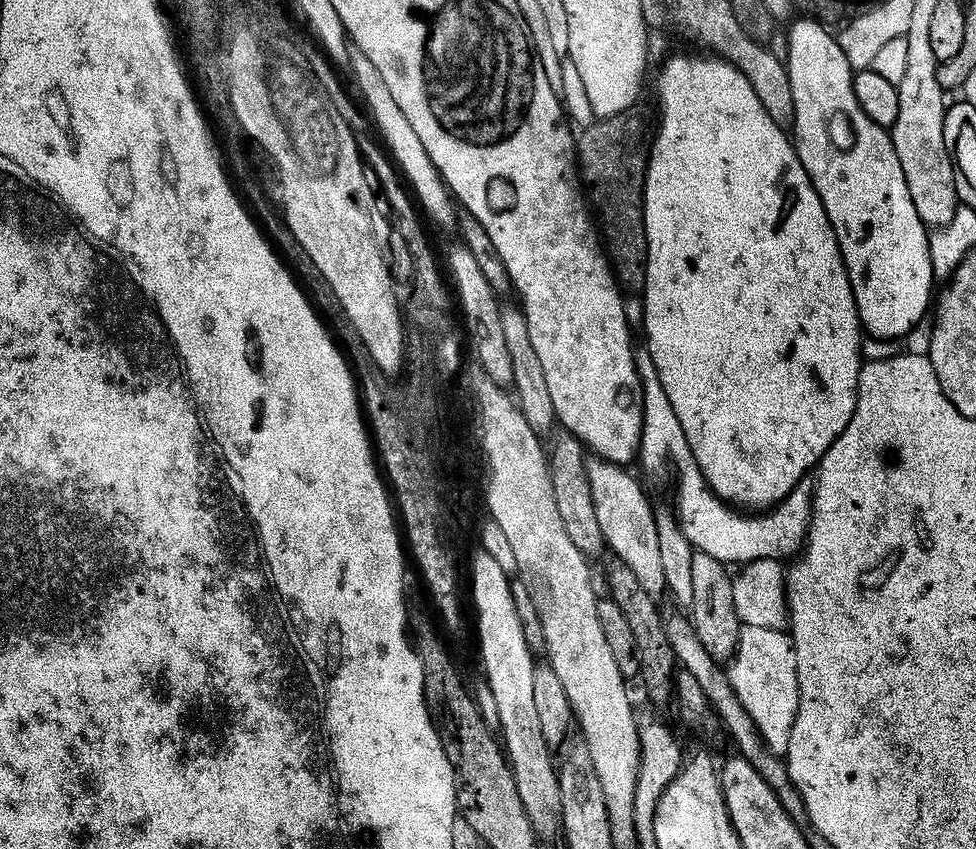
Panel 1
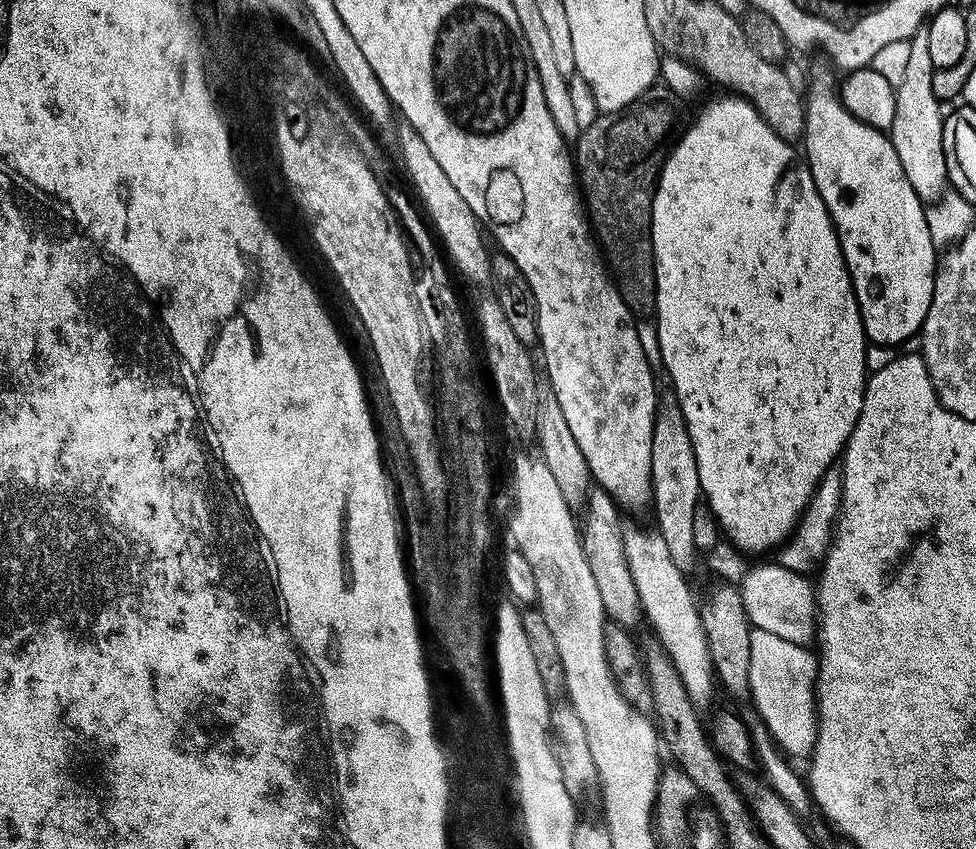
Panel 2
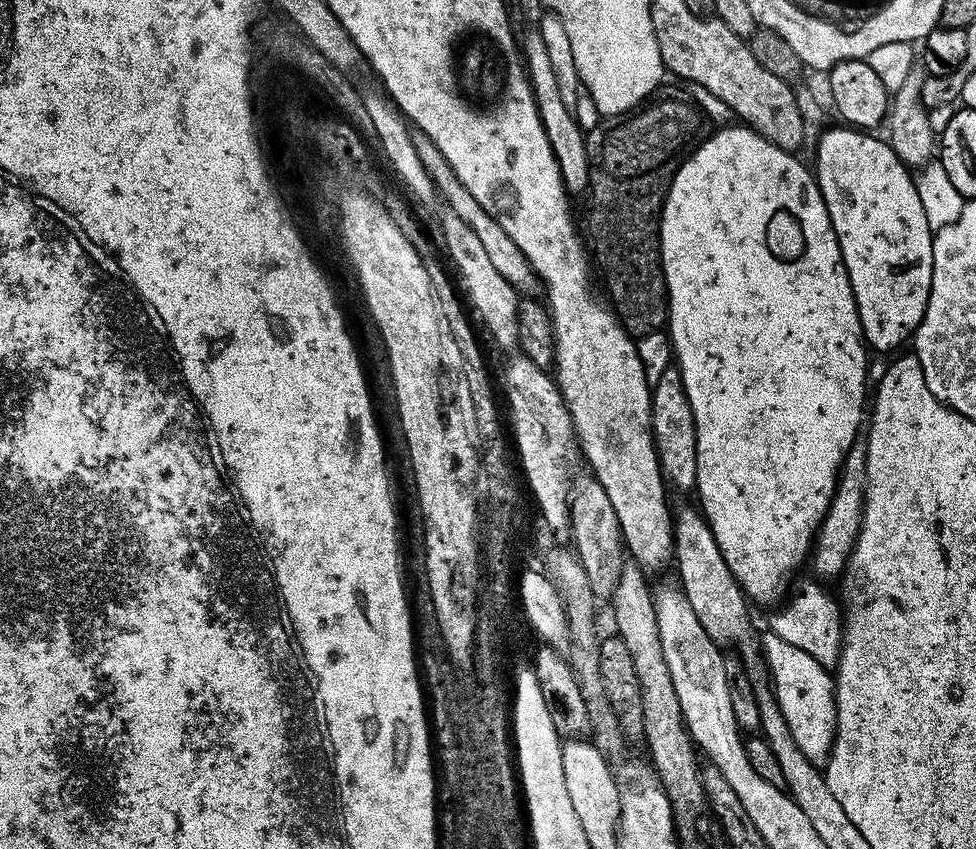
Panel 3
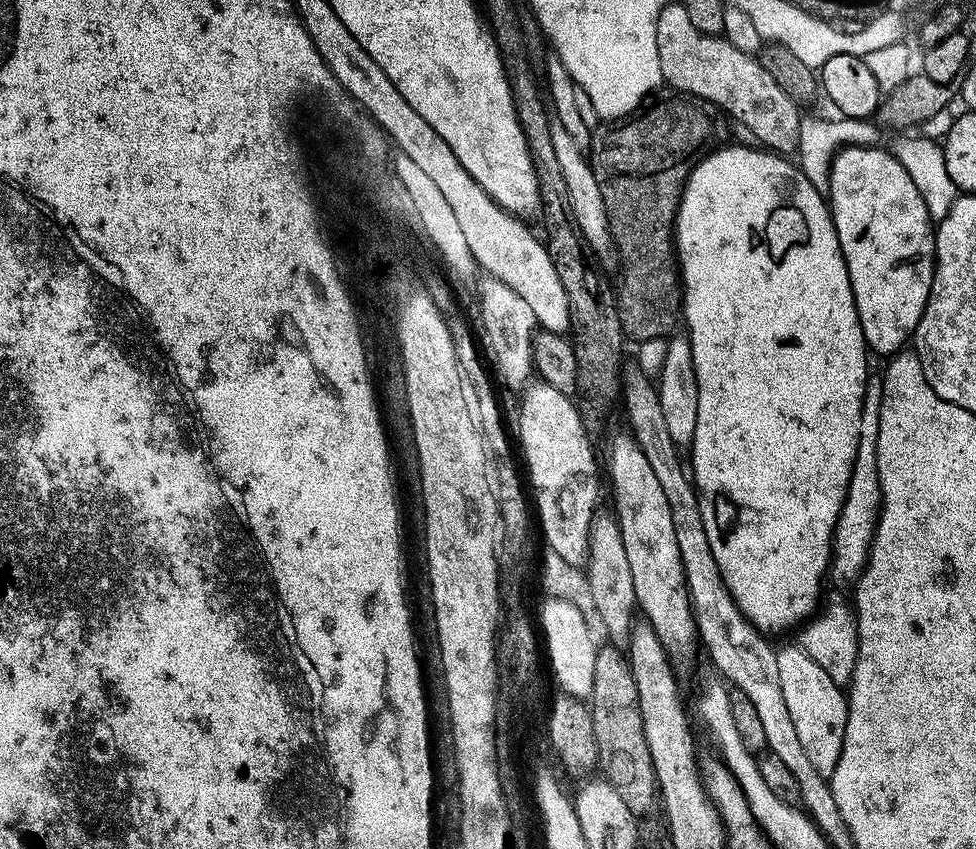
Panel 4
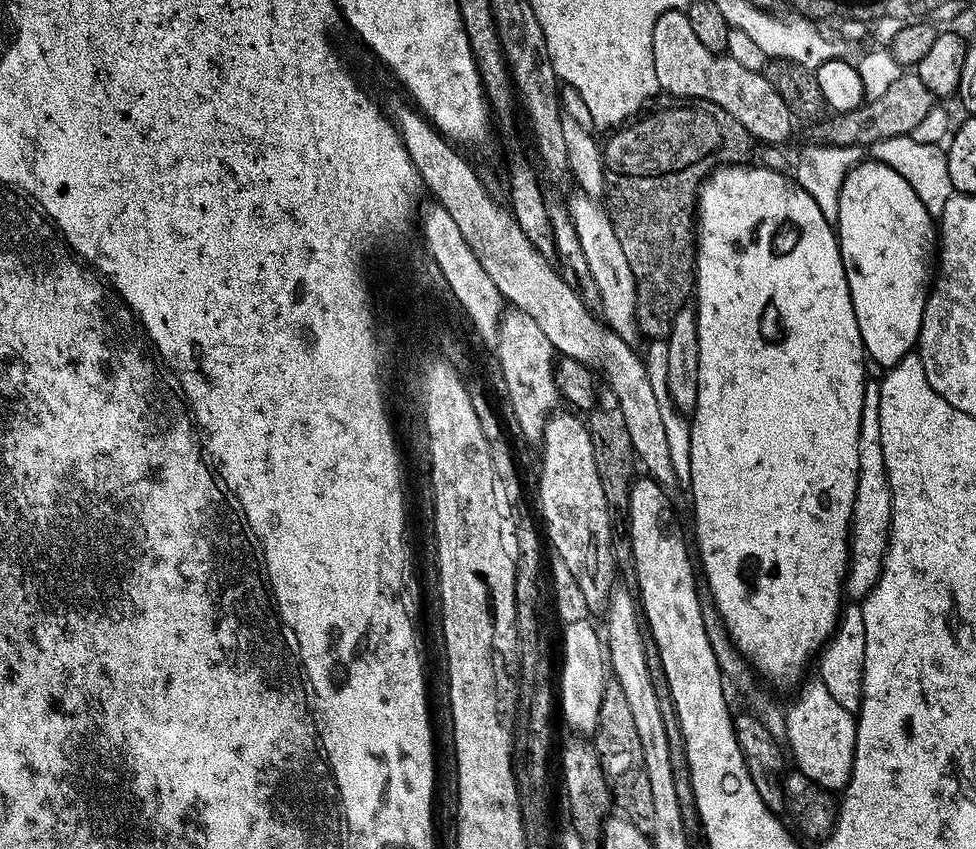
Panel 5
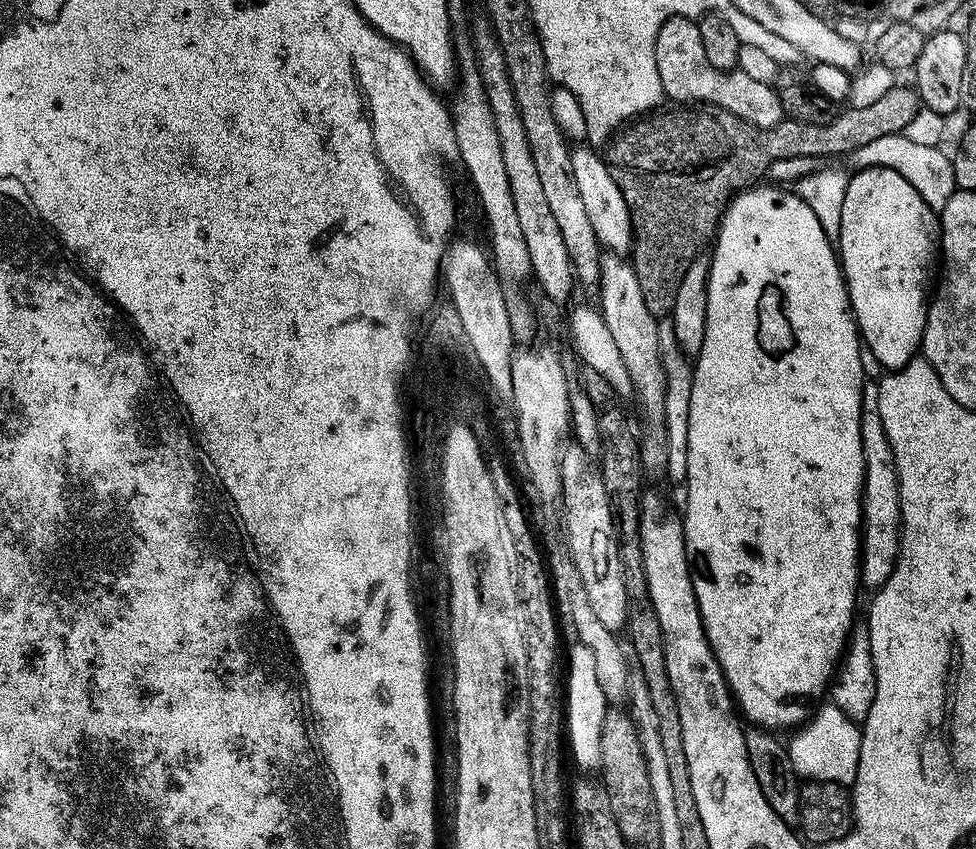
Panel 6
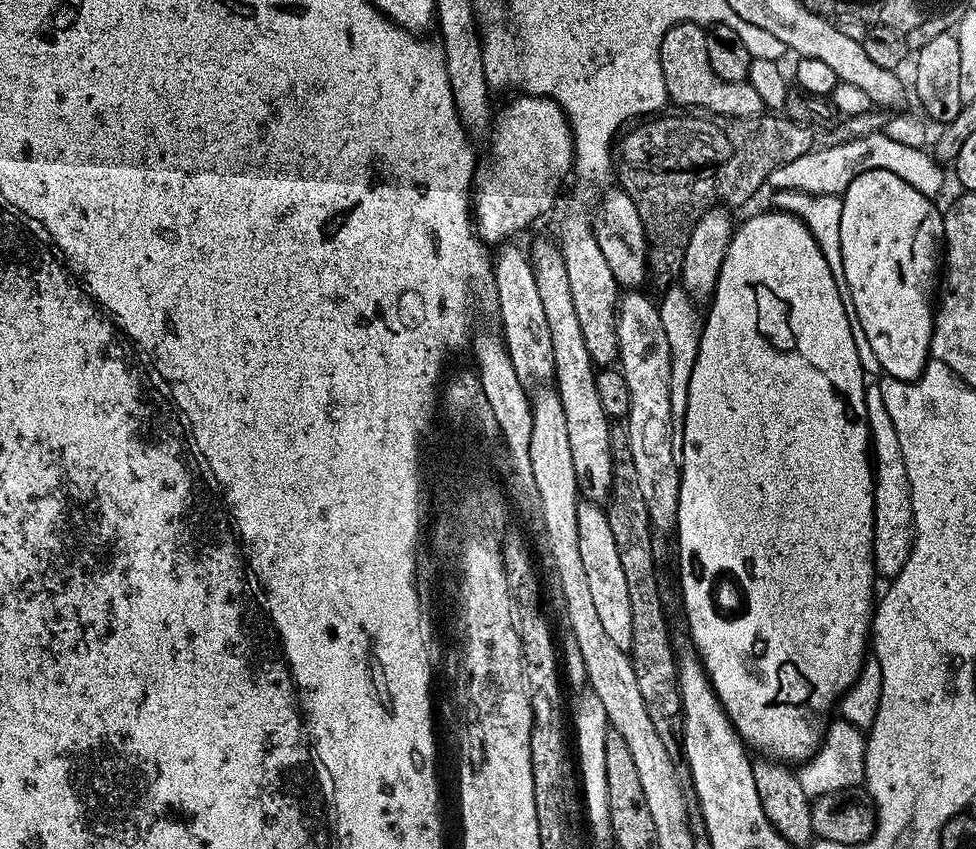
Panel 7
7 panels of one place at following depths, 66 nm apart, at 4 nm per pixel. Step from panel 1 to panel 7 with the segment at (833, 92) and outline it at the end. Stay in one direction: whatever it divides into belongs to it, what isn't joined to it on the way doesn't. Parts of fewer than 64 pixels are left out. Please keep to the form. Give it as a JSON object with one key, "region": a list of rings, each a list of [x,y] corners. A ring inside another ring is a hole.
{"region":[[[882,169],[858,174],[842,193],[841,256],[850,308],[866,348],[868,343],[873,358],[884,367],[883,375],[894,380],[917,380],[932,350],[934,288],[932,292],[931,272],[935,268],[937,271],[944,242],[944,218],[941,209],[932,204],[935,203],[929,197],[914,190],[898,174]]]}

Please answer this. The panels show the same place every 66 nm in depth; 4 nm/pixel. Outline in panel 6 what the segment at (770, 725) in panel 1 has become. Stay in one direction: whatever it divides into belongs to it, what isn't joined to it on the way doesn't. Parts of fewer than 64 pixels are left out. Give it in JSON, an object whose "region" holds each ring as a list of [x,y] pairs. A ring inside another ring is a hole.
{"region":[[[824,703],[811,713],[807,722],[791,733],[792,741],[789,739],[786,744],[788,757],[797,777],[805,781],[816,780],[848,786],[856,779],[858,770],[861,725],[848,718],[833,703]]]}

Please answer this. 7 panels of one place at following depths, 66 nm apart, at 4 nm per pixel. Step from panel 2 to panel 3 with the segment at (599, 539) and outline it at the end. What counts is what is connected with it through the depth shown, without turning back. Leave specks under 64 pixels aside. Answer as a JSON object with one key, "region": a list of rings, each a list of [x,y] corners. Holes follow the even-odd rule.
{"region":[[[635,562],[625,563],[621,571],[621,578],[617,588],[613,592],[610,601],[610,609],[615,624],[615,635],[626,642],[626,650],[634,661],[634,670],[638,674],[638,686],[642,690],[642,718],[644,719],[643,743],[648,743],[650,763],[656,769],[656,776],[660,779],[660,784],[664,787],[664,793],[668,795],[668,800],[672,804],[672,815],[677,825],[700,824],[706,816],[706,801],[704,799],[704,787],[700,781],[701,767],[696,764],[696,755],[688,728],[684,725],[682,710],[678,706],[678,694],[674,694],[674,682],[670,682],[670,670],[666,666],[666,658],[662,654],[662,642],[658,634],[658,620],[656,618],[656,604],[654,592],[644,581],[645,573],[639,564]]]}

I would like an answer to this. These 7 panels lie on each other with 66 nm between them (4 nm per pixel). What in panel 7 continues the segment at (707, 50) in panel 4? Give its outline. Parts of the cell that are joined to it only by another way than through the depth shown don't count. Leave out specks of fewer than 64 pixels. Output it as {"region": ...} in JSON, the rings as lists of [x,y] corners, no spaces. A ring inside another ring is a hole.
{"region":[[[685,22],[666,30],[666,38],[662,38],[660,47],[660,61],[669,101],[684,110],[703,110],[734,118],[761,115],[765,107],[762,98],[758,96],[758,90],[726,82],[718,78],[714,70],[710,70],[710,58],[706,58],[707,41],[705,29],[698,24]]]}

